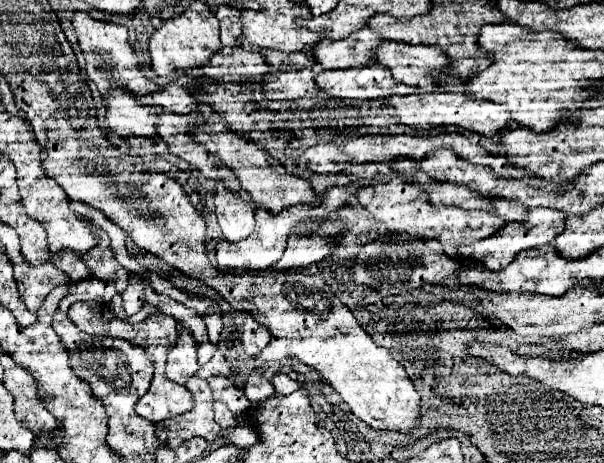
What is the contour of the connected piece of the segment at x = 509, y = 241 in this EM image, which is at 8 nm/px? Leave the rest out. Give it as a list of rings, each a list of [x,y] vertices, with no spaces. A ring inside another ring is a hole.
[[[529,208],[527,210],[527,218],[525,222],[509,222],[501,228],[501,232],[495,232],[493,236],[485,238],[485,240],[477,240],[477,244],[469,244],[469,246],[461,246],[459,248],[459,256],[461,258],[471,258],[471,260],[479,260],[485,264],[487,270],[501,270],[505,268],[521,250],[529,250],[529,248],[539,248],[545,246],[549,242],[553,242],[553,238],[557,234],[561,234],[565,228],[565,214],[563,212],[555,212],[549,208]]]

